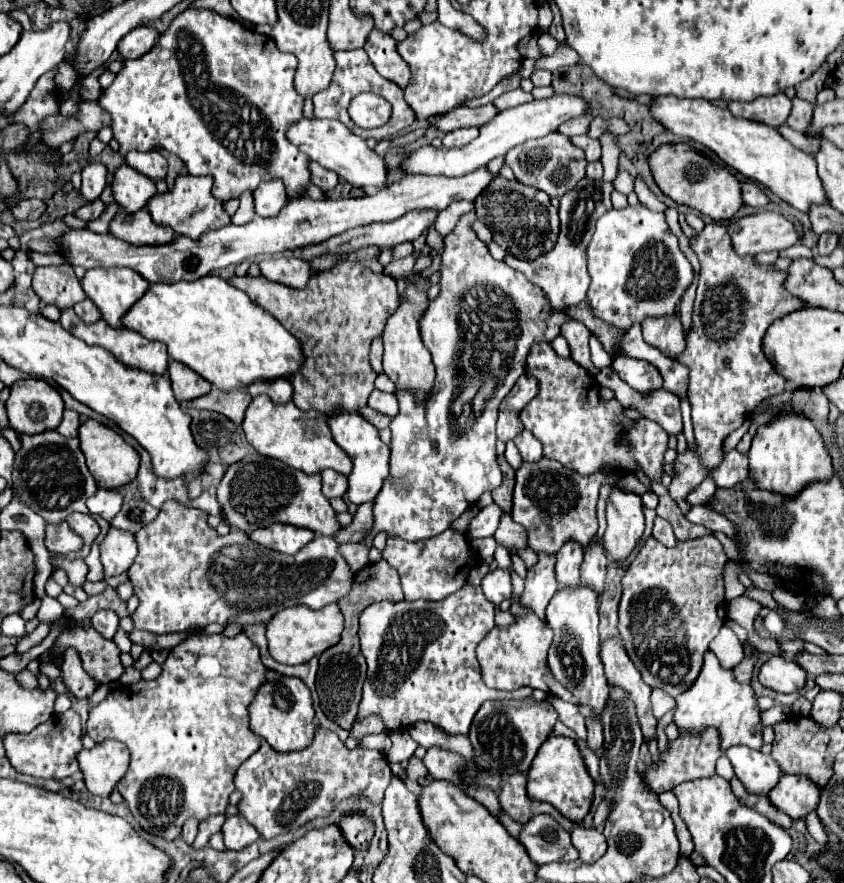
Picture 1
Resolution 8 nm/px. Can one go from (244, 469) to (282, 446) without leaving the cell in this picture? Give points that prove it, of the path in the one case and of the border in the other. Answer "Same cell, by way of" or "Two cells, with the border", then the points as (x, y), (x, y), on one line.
Two cells, with the border (254, 451), (263, 456), (282, 460), (285, 464), (291, 465), (301, 472), (308, 473), (308, 475), (321, 473)

